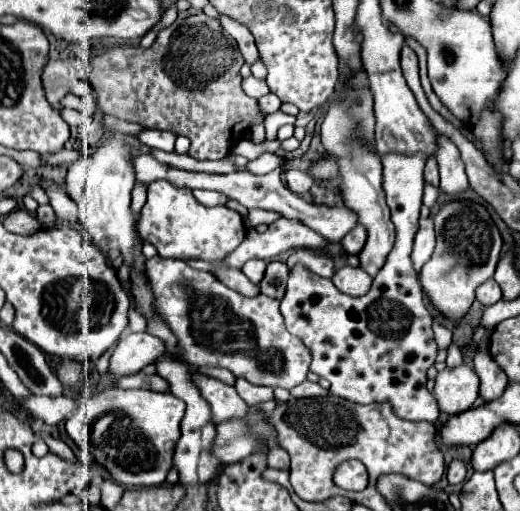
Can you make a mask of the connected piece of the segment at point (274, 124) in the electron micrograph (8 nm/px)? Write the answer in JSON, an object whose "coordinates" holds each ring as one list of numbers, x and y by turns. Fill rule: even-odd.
{"coordinates":[[277,111,277,113,271,113,267,115,265,119,265,140,273,141,276,139,277,129,285,123,295,123,295,117,283,113,283,111]]}

